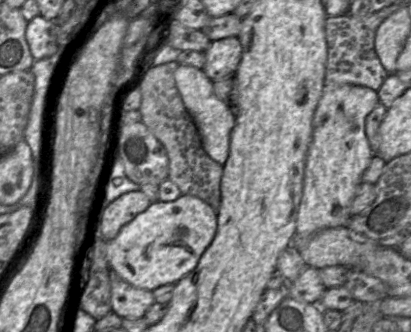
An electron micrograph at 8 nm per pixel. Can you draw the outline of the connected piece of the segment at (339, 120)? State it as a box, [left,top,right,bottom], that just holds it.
[296,83,380,237]

